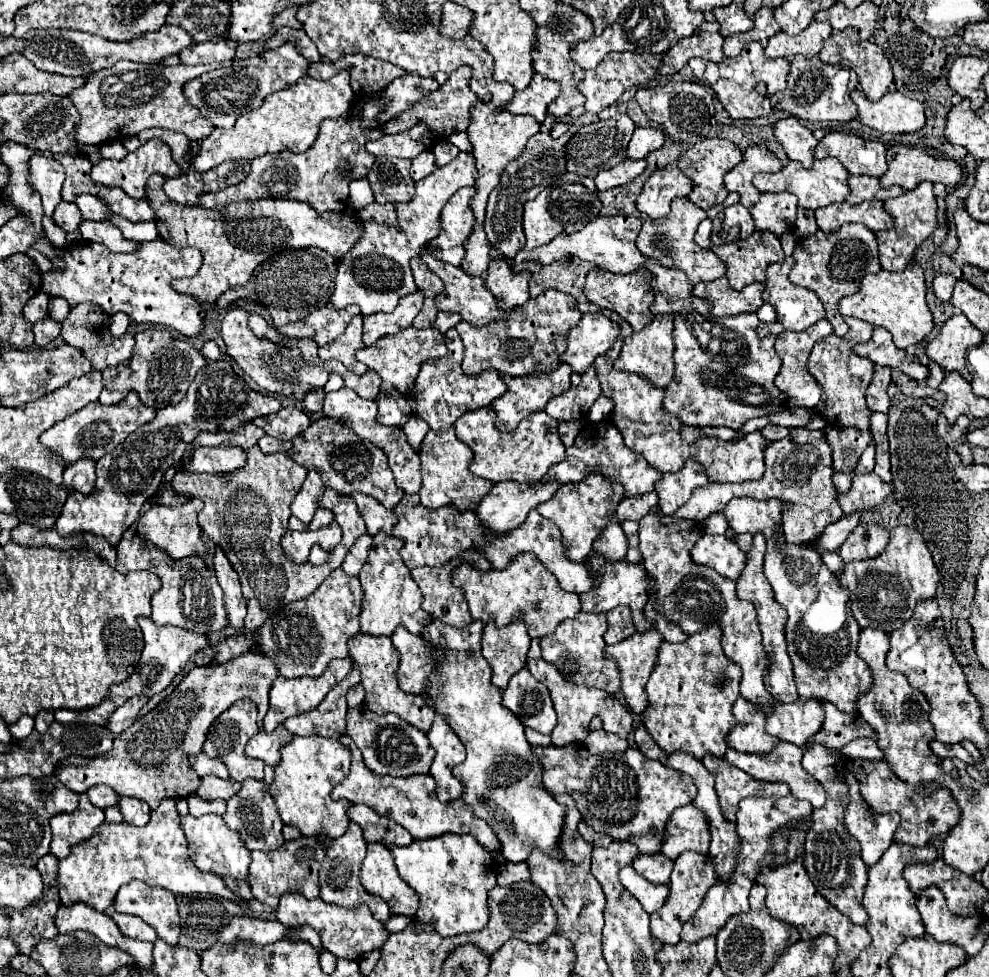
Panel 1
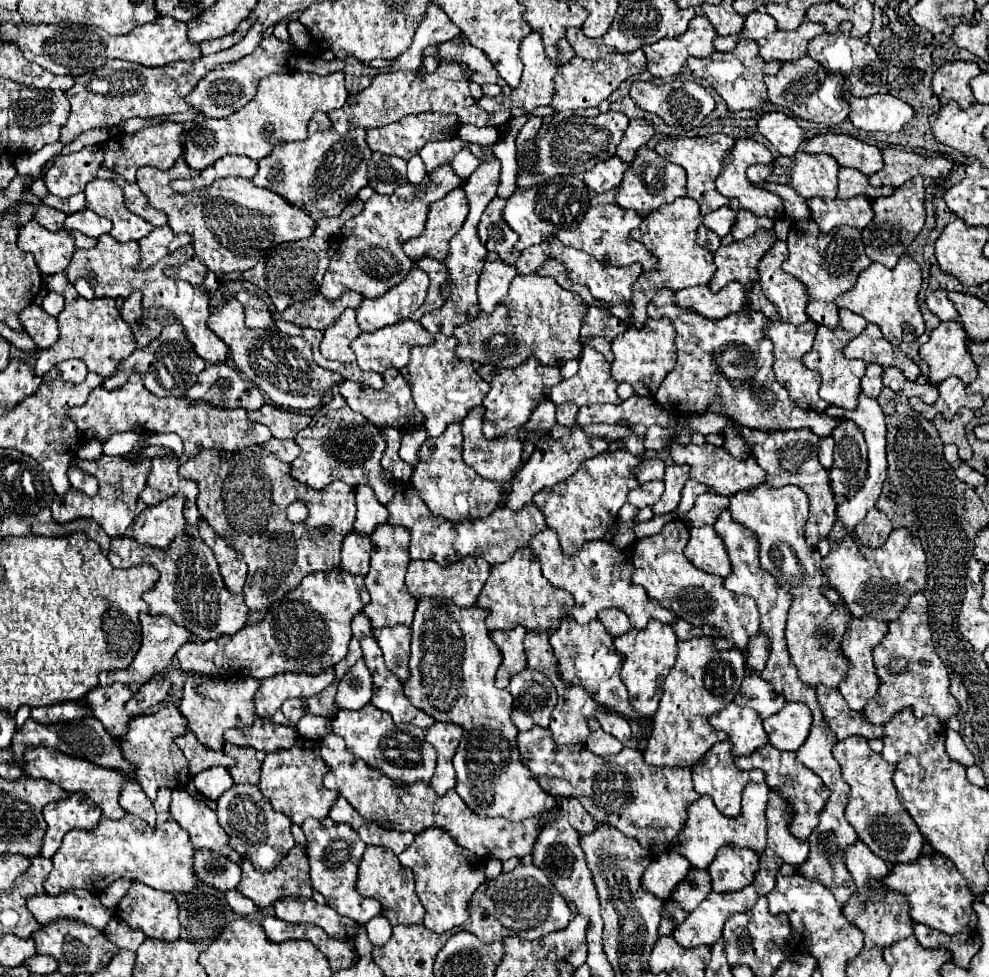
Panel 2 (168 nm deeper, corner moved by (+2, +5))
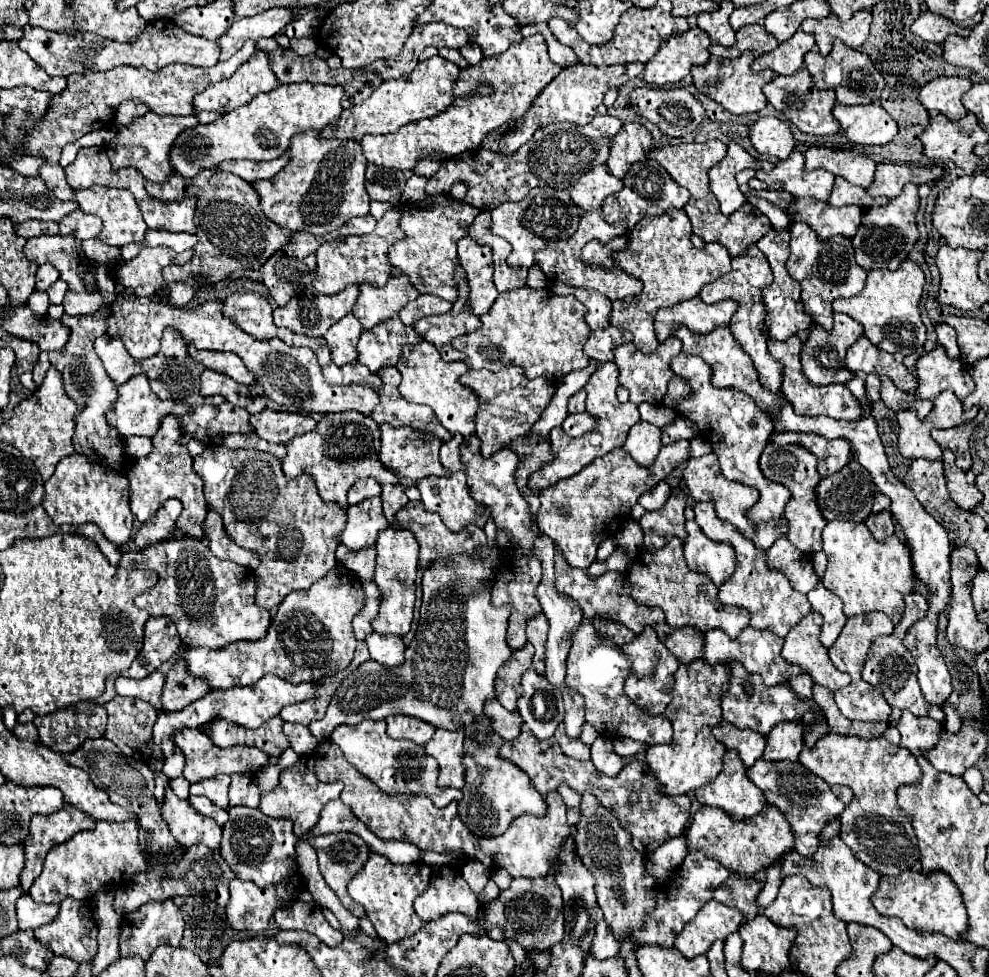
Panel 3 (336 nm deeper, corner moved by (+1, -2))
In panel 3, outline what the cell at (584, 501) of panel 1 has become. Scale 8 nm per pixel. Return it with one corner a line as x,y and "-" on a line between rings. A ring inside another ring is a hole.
678,440
674,444
668,444
668,446
662,446
656,462
650,466
650,468
644,468
644,466
638,466
624,448
616,448
612,452
608,452
606,456
594,460
592,464
588,464
584,470
580,470
578,474
566,478
566,480
560,480
556,482
554,486
546,488
540,492
540,510
538,510
538,526
540,530
550,536
554,540
556,546
560,546
566,562
574,568
588,568
594,560
596,560
596,550
598,550
598,544
604,540
604,538
612,538
616,536
616,532
620,530
620,526
630,518
630,510
632,506
638,502
638,498
652,490
660,480
664,480
670,470
674,466
678,466
680,462
688,460
690,458
690,442
688,440

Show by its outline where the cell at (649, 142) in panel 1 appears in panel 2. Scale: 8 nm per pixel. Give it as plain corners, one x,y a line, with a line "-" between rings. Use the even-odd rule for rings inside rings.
633,119
629,123
629,127
625,129
625,135
621,139
621,143
617,145
617,151
615,155
619,159
623,159
623,163
631,163
633,155
635,155
635,149
647,145
647,141
653,137
653,125
645,119

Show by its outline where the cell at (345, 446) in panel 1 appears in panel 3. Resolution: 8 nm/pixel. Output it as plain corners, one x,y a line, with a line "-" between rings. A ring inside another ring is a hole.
352,410
350,412
340,412
340,414
326,414
318,422
316,430
292,438
288,442
288,446
286,446
286,450
288,450
288,454
282,460
284,476
288,480
294,480
300,474
308,474
316,482
316,488
318,488
318,494
320,494
322,500
338,502
340,506
346,508
348,506
346,494
348,494
350,486
354,484
354,480
364,478
364,476
372,476
372,478
376,478
382,484
384,516
386,516
386,520
390,524
394,522
394,514
402,506
406,506
406,502
408,502
398,476
394,472
386,470
378,462
378,454
380,454
380,428
366,414
352,412

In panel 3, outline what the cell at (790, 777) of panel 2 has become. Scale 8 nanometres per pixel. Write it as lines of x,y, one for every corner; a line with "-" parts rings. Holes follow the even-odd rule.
760,758
752,768
748,768
748,778
764,792
766,800
770,804
776,804
784,818
788,820
792,832
794,832
794,850
806,858
810,858
818,848
818,834
824,828
828,820
842,814
844,804
834,796
830,786
812,774
804,764
800,762
768,762

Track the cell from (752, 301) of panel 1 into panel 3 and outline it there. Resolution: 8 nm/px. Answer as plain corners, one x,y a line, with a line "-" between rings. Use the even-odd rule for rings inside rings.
698,296
692,300
684,300
676,306
662,308
656,314
656,336
658,340
666,340
674,326
686,324
696,334
708,334
714,328
730,322
734,312
738,310
738,304
734,300
722,300
716,304
706,304

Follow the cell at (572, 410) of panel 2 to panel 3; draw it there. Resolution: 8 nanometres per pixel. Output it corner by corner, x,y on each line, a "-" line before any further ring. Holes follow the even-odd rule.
578,390
570,400
568,400
568,412
574,414
574,412
584,412
584,400
586,400
586,392
584,390

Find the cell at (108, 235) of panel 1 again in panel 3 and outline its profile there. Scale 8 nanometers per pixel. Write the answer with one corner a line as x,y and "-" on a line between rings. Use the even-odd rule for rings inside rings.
76,210
72,214
68,214
66,218
62,218
60,222
60,236
68,236
72,234
78,240
88,240
88,238
98,238
102,230
102,222
100,218
86,214
82,210

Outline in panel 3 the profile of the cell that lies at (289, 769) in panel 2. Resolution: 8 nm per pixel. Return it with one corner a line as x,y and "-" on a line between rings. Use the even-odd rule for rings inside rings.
300,756
300,760
292,766
282,770
280,774
280,782
272,792
264,792
260,798
260,810
270,816
270,818
286,818
294,822
294,834
296,836
304,836
308,834
316,822
320,820
320,812
324,808
324,804
328,804
330,800
338,798
342,792
340,782
332,782
332,784
324,784
316,778
312,766
308,764
308,760
304,756

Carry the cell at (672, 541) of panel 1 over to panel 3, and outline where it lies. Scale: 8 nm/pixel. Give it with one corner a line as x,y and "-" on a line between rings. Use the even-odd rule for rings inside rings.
670,538
664,548
644,552
638,560
634,560
628,570
628,580
630,580
630,588
632,588
630,596
640,604
662,608
666,622
672,628
690,626
700,632
720,628
730,638
736,638
742,634
744,628
750,626
750,614
744,608
720,604
716,598
718,588
710,582
710,578
704,574
692,572
686,566
684,556
682,556
680,538

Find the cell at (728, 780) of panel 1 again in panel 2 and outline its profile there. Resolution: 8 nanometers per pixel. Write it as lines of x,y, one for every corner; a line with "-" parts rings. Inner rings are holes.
731,741
717,743
717,745
711,747
711,751
705,755
703,767
695,767
695,771
693,771
695,791
697,791
699,795
711,795
715,807
717,807
725,817
735,817
735,815
739,815
741,793
743,793
743,789
745,789
745,785
747,785
749,781
763,783
763,773
761,773
759,769
751,769
751,771
741,771
741,769
737,769
735,757
733,757
731,749
733,749

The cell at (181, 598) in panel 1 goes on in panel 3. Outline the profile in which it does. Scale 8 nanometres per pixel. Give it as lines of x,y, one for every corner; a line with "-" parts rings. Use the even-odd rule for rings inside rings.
170,538
148,550
124,552
118,568
138,568
158,572
158,582
150,592
136,598
136,606
150,616
168,616
188,648
224,648
236,640
258,640
270,626
268,610
254,604
256,584
250,570
216,558
200,538

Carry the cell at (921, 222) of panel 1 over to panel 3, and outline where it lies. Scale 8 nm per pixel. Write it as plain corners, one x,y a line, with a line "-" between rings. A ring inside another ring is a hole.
908,184
904,186
902,194
892,198
886,206
874,206
868,208
862,216
862,226
852,238
854,250
856,250
856,262
864,270
896,270
908,256
908,252
918,242
918,228
916,228
916,212
918,212
920,196
918,186

